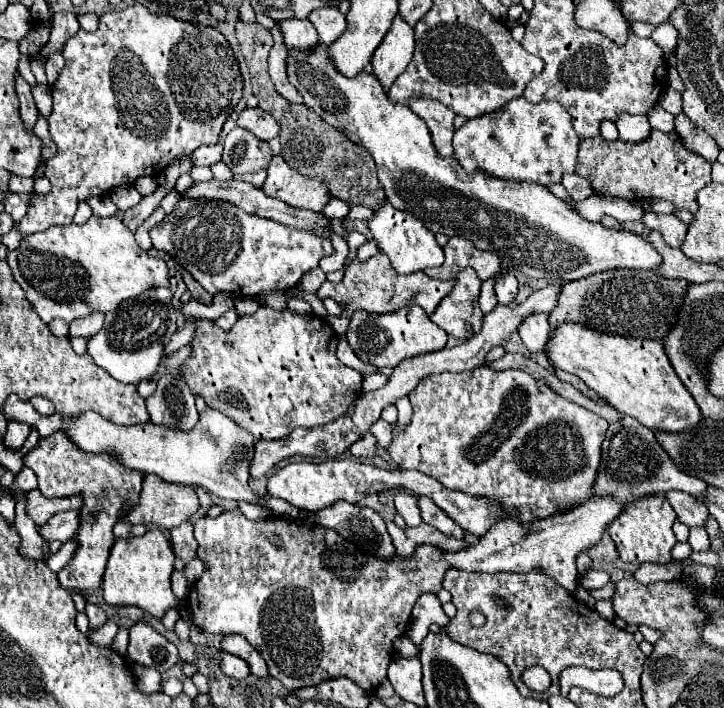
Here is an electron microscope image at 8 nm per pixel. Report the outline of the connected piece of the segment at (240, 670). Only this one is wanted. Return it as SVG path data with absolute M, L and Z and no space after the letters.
M224 651L220 653L220 669L222 669L224 675L234 677L234 679L246 679L250 675L244 659L240 659L236 655L230 655L230 653L224 653Z

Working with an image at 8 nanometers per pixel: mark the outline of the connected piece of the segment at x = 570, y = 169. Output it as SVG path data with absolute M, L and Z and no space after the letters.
M518 97L518 99L508 101L498 111L466 121L460 129L456 129L452 145L454 145L454 155L460 159L466 171L482 169L488 175L500 177L500 179L528 179L528 181L536 181L542 185L552 185L552 183L560 183L564 173L574 173L578 141L580 139L572 127L570 115L560 103L542 101L538 105L532 105L524 97Z

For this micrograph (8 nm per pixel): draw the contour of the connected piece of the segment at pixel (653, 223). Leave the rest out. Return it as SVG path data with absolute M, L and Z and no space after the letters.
M648 211L642 219L642 223L648 227L648 229L654 229L654 231L660 231L664 241L670 245L670 247L682 247L684 243L684 237L686 237L686 231L688 231L688 225L684 221L680 221L676 215L658 215L658 213L652 213Z

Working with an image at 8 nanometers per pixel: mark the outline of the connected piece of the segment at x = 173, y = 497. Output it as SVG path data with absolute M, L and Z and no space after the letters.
M144 475L140 501L134 505L126 519L128 523L158 525L174 529L188 521L198 511L198 497L192 487L164 483L156 475Z

